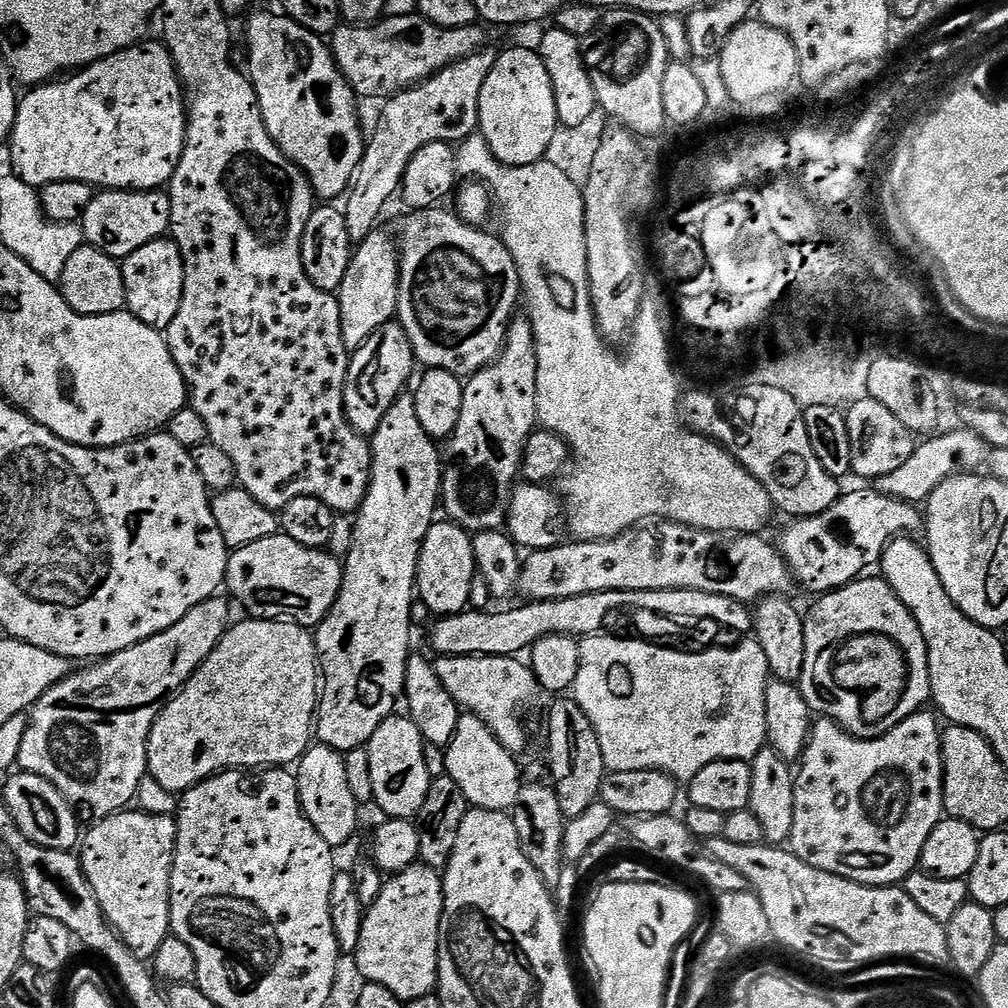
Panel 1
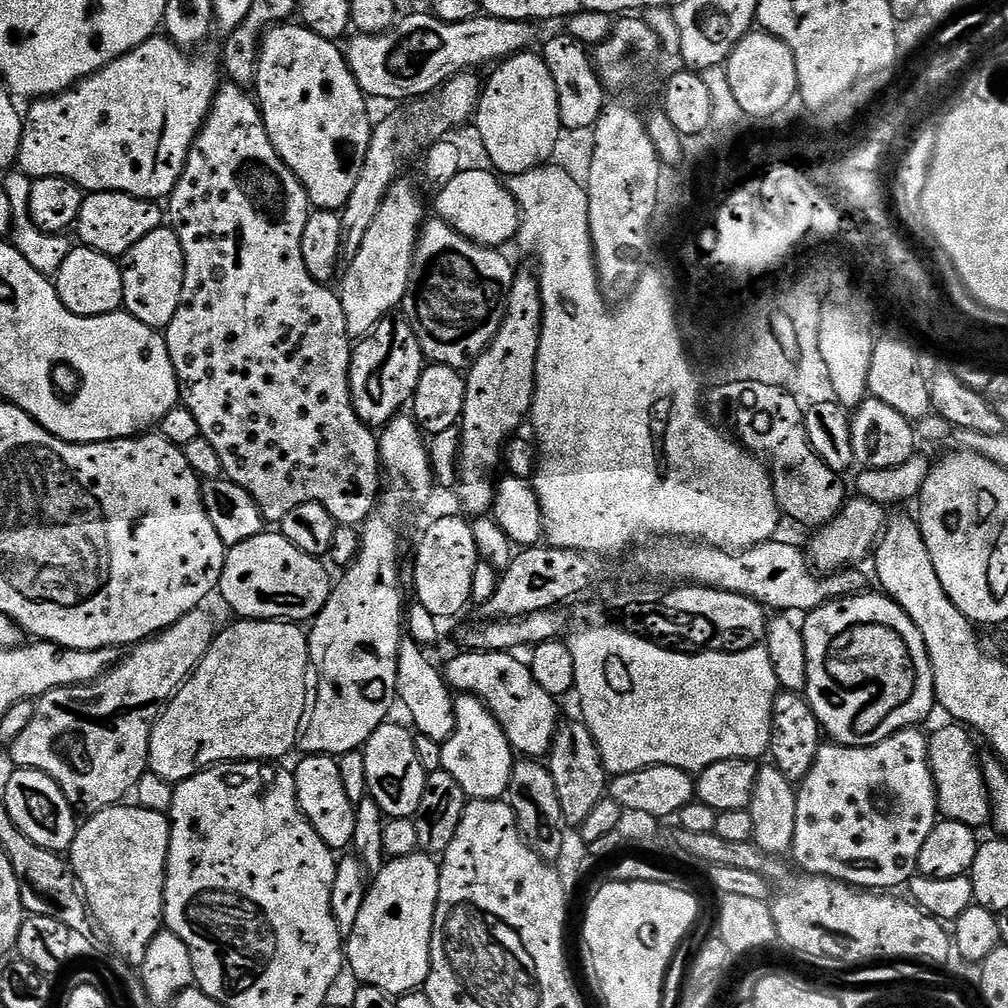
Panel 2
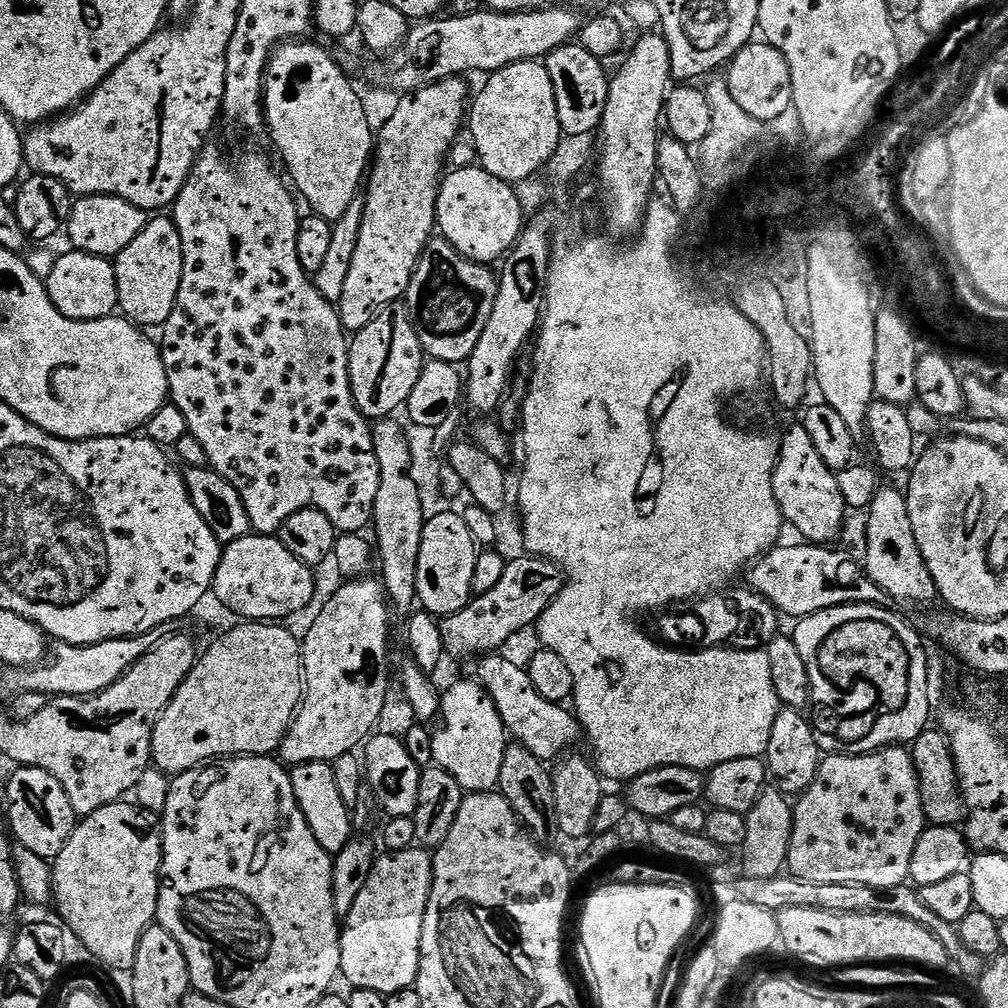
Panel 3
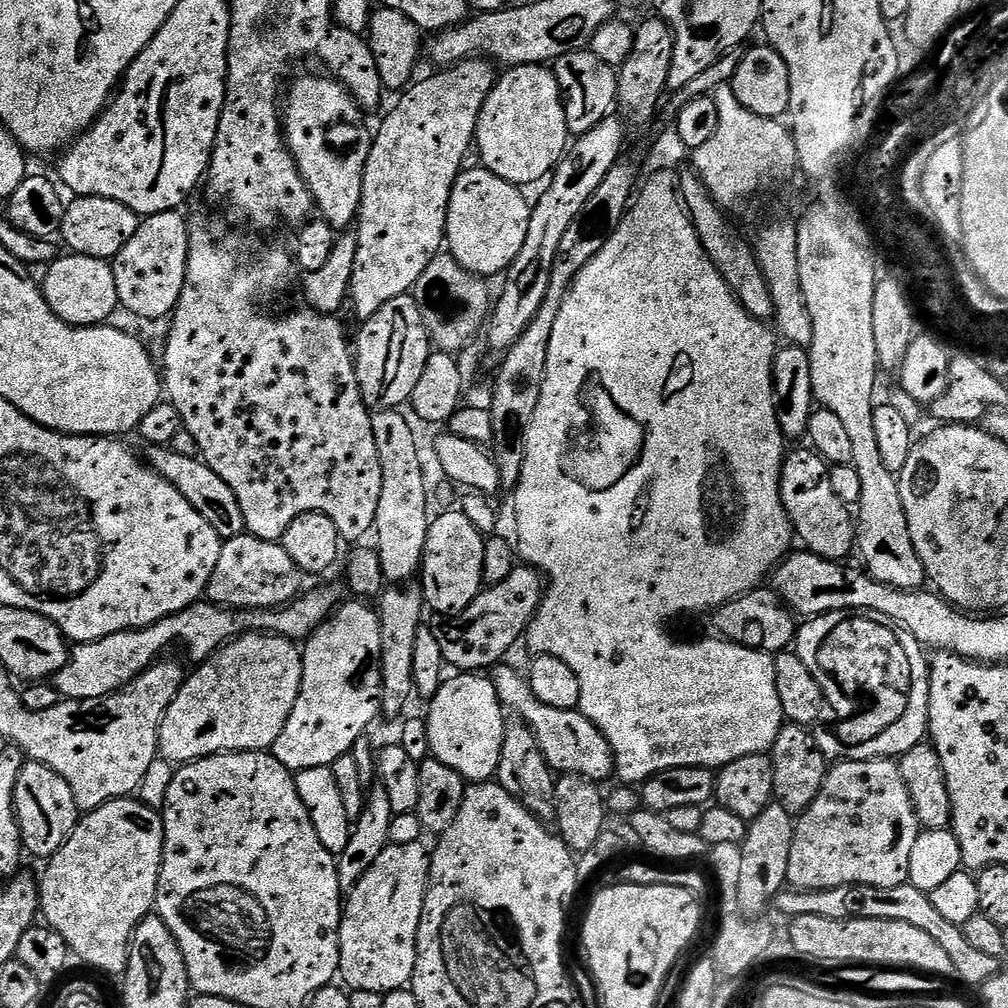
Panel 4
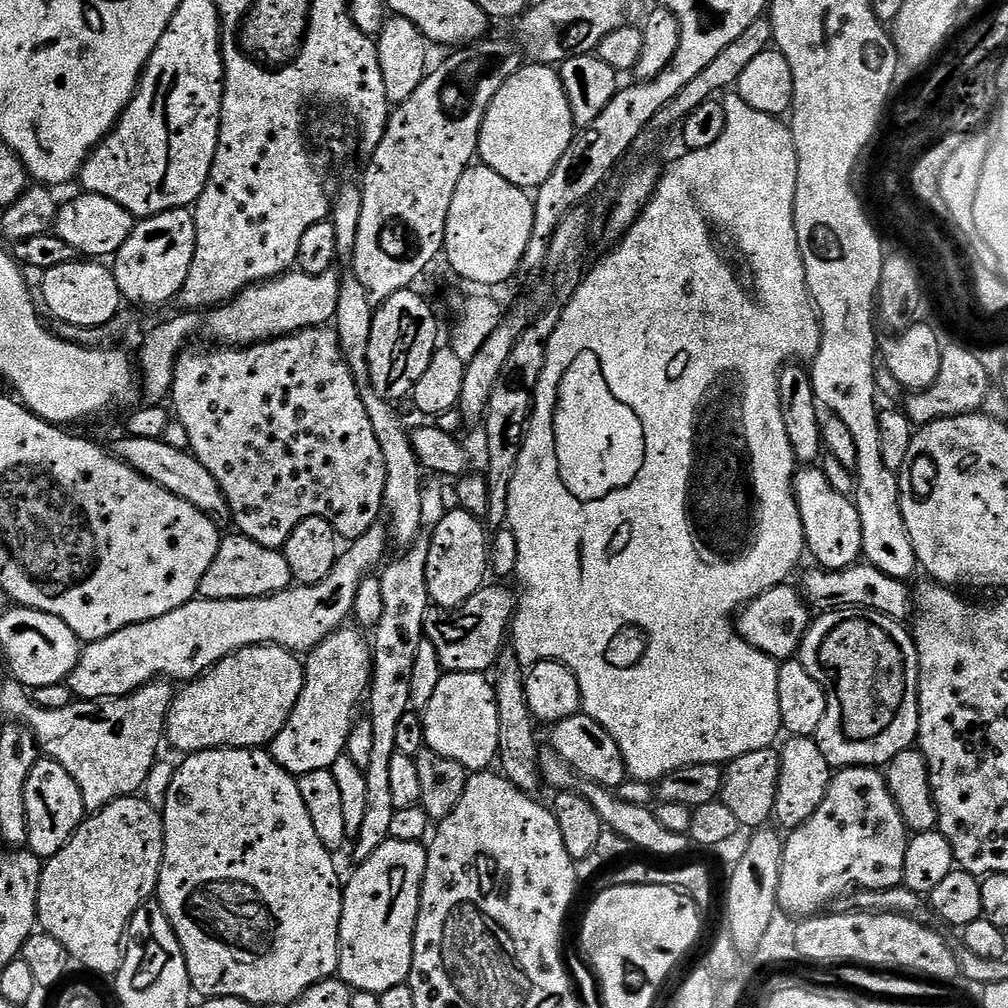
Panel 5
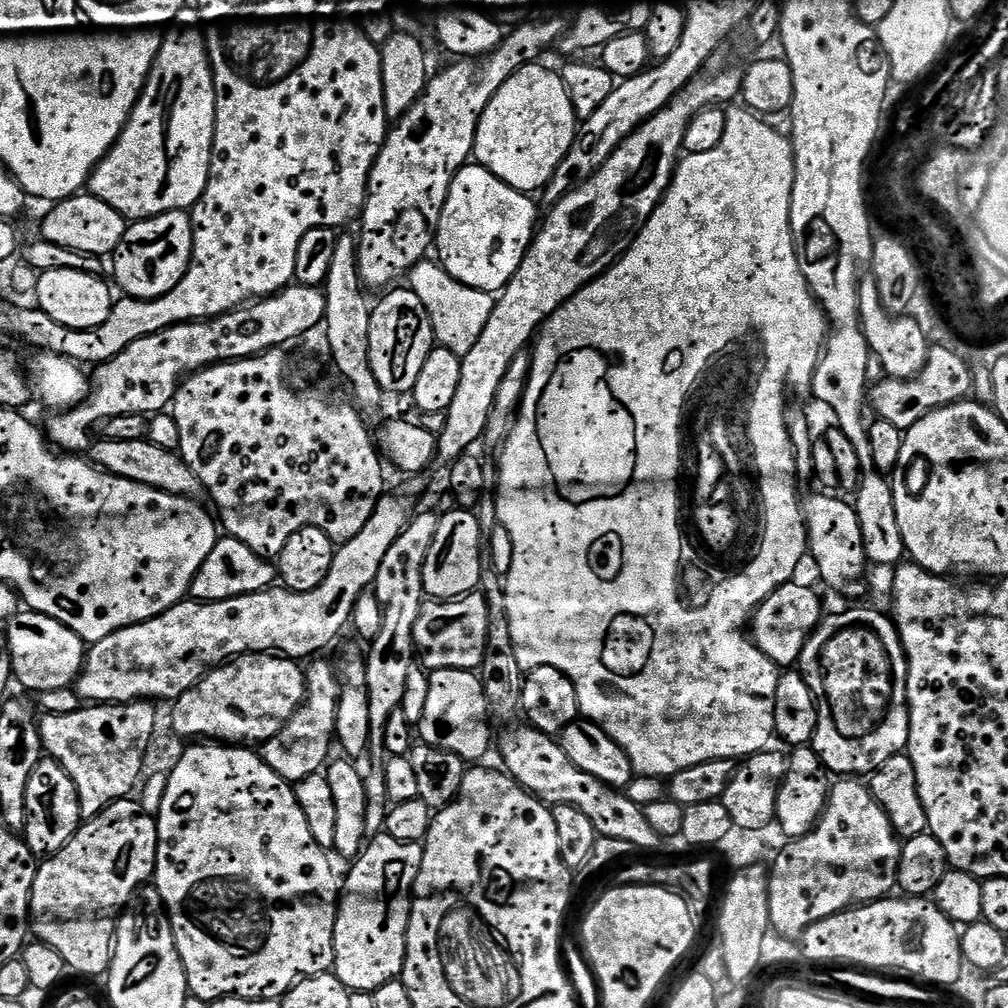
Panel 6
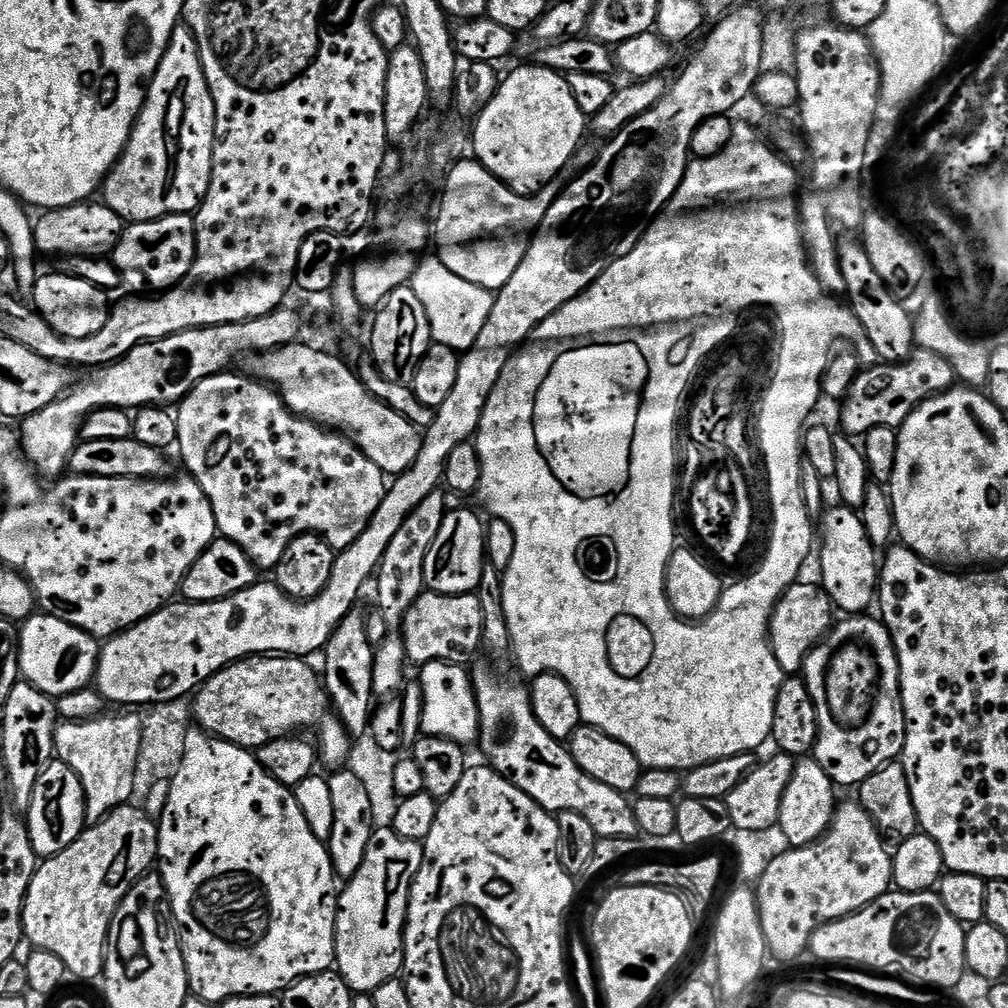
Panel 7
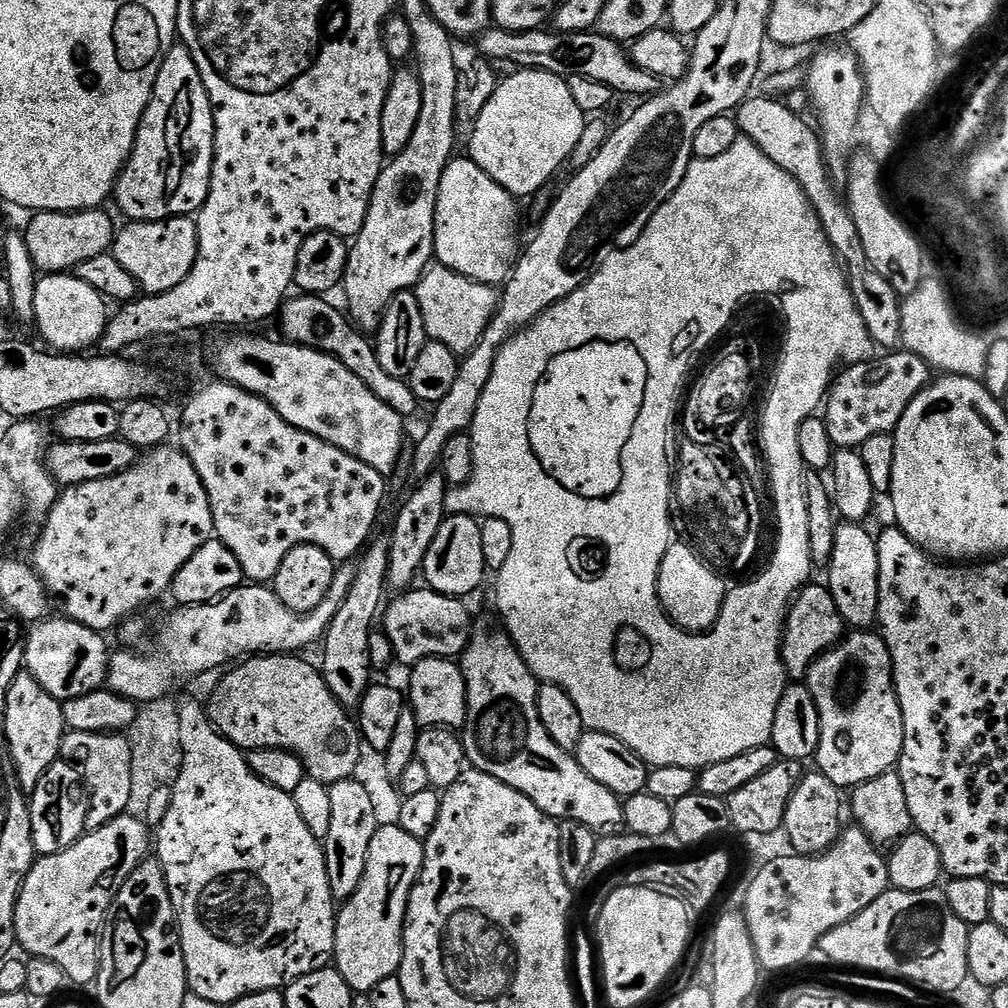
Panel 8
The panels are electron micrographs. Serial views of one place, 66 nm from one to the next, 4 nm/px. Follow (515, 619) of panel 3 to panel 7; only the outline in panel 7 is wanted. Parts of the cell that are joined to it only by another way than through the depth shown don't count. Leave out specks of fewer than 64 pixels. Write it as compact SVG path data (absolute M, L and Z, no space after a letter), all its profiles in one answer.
M431 590L420 593L402 621L406 654L413 665L423 666L441 660L447 664L469 663L468 659L481 651L484 642L482 606L474 595L447 596Z

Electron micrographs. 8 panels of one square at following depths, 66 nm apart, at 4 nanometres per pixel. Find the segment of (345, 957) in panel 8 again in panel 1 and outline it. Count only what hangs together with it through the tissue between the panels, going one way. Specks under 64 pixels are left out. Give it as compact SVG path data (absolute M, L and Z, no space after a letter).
M419 862L411 864L406 870L389 875L383 881L374 910L364 913L362 934L358 934L358 946L354 953L358 968L367 983L386 986L390 994L405 1002L435 993L438 978L438 942L442 922L440 907L443 904L444 881L441 873L425 864Z

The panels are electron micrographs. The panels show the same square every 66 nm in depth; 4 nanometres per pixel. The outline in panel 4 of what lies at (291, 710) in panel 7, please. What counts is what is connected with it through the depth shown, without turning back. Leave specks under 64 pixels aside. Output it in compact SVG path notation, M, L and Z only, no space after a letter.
M249 630L235 640L229 640L215 656L203 661L193 676L191 673L185 679L174 702L170 702L160 727L159 755L173 766L183 766L222 752L262 752L271 749L286 726L286 718L290 718L290 710L294 710L304 677L303 661L301 649L285 636Z

